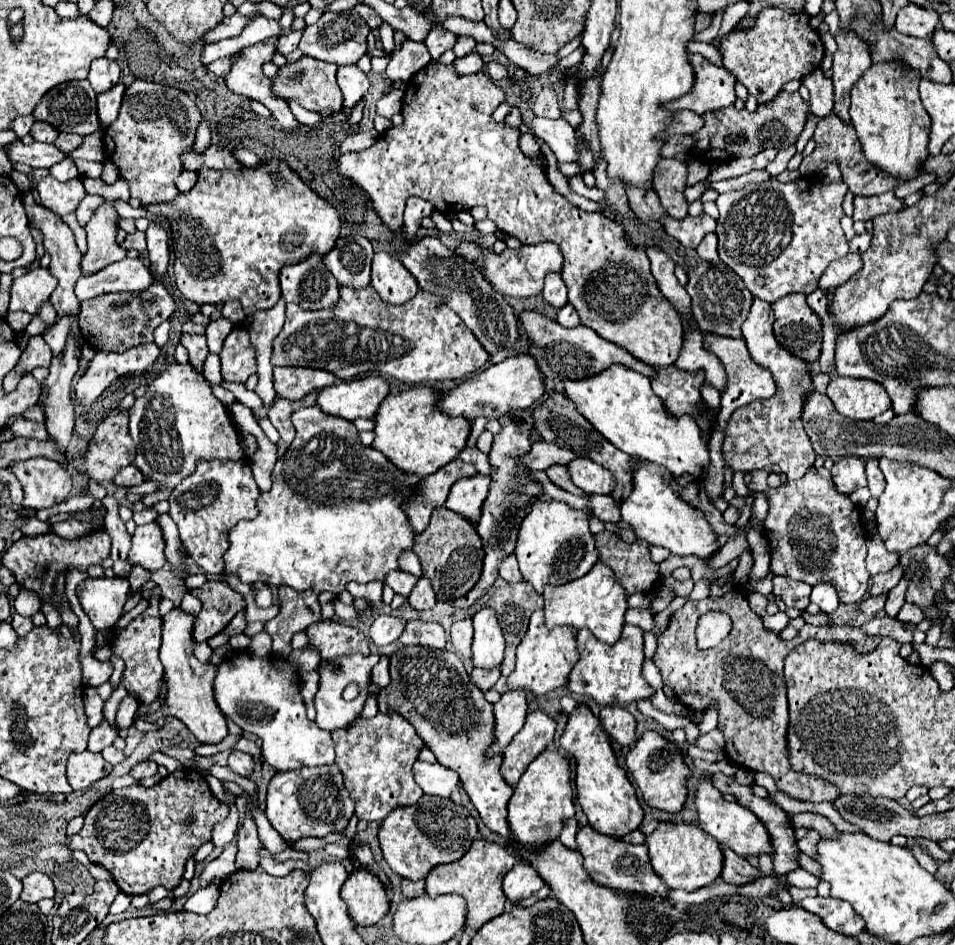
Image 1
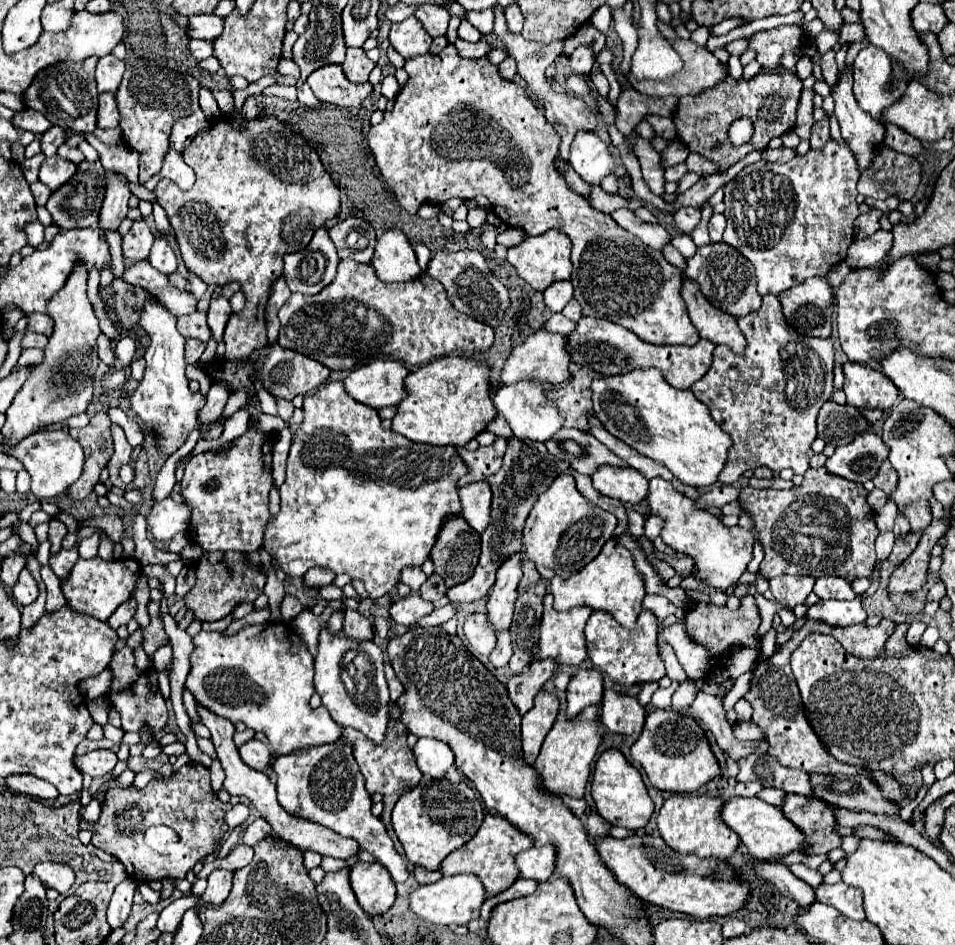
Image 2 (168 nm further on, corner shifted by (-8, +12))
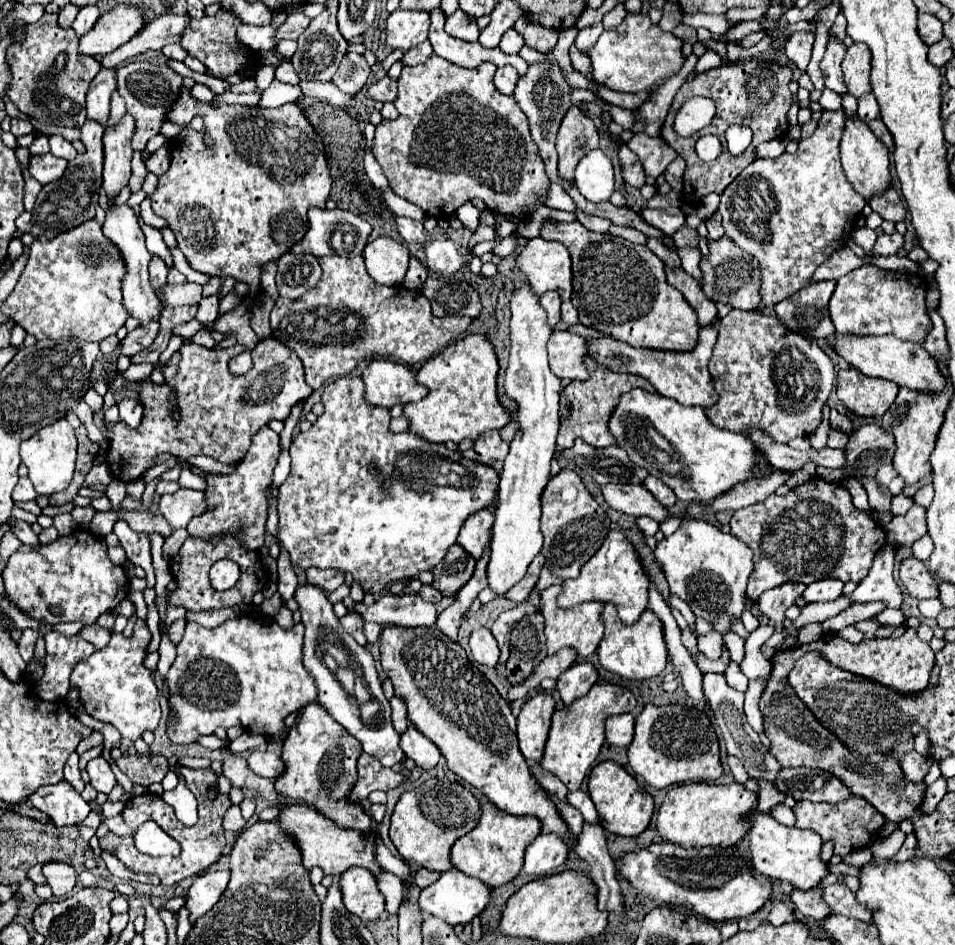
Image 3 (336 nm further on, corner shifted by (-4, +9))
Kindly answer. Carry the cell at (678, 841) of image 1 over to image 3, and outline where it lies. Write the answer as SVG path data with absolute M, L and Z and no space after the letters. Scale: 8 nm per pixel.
M683 783L669 789L657 817L659 835L681 847L731 847L739 843L749 823L745 819L751 815L751 809L757 805L757 795L741 783L729 785L709 785L709 783Z

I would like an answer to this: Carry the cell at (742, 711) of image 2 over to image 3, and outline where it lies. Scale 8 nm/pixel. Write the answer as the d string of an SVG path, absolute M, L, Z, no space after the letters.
M730 660L729 667L725 671L725 677L728 685L740 692L745 693L748 687L749 680L742 673L739 664Z

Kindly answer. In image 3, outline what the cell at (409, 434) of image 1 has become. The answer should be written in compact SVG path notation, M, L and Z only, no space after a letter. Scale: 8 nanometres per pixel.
M469 333L465 339L451 343L439 355L431 357L417 373L417 381L429 389L429 395L419 403L405 405L405 417L409 417L411 421L409 431L431 443L445 443L445 441L459 443L461 439L477 439L487 429L503 429L511 421L511 415L499 403L497 397L497 371L499 371L499 363L495 349L489 343L489 339L485 339L483 335Z

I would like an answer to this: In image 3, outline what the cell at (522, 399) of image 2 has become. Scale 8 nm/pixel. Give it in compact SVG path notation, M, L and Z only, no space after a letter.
M521 283L511 295L511 353L509 367L505 371L505 393L517 401L519 411L515 421L519 423L519 433L511 441L511 451L505 459L505 467L499 483L499 501L495 509L491 559L487 565L489 587L503 597L515 583L521 581L533 557L541 551L543 535L539 531L541 517L541 493L549 483L549 461L555 455L555 439L559 431L559 391L561 379L551 373L547 363L547 341L551 329L545 321L543 307L539 305L539 295L531 285Z

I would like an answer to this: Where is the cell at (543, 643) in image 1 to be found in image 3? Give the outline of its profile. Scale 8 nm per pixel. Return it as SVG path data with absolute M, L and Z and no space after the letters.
M551 585L549 589L543 591L541 595L541 613L545 617L545 637L547 637L547 653L553 655L561 647L573 647L579 653L579 659L587 659L591 653L597 651L599 641L603 639L603 603L601 601L589 601L575 605L571 609L561 609L557 605L557 595L561 593L559 585Z

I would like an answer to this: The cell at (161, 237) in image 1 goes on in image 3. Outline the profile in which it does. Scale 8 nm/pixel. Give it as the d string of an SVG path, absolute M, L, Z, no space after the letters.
M159 257L151 259L151 263L149 263L149 275L151 275L153 291L161 289L167 283L167 265L163 263L163 259L159 259Z

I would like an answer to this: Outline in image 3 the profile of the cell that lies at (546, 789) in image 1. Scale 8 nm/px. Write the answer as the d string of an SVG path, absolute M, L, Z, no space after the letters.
M607 681L595 683L587 695L583 695L581 699L575 699L571 705L565 705L563 709L555 711L541 765L549 773L557 775L567 785L569 791L577 791L603 745L605 719L611 715L631 713L635 707L637 707L637 699L631 693L631 689L613 685Z

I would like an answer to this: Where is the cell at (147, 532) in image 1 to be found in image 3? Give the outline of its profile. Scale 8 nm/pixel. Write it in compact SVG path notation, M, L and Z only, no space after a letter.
M179 489L173 495L163 495L159 509L173 529L181 529L189 525L191 517L197 517L199 513L203 513L203 509L207 509L207 497L203 491Z

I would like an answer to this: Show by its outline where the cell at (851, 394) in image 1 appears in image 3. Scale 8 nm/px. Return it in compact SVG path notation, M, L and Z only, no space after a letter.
M841 369L837 375L837 397L859 417L881 417L895 401L899 387L887 379L871 379L857 369Z

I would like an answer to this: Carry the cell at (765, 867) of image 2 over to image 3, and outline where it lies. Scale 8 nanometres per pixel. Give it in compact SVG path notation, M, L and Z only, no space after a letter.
M793 889L791 901L793 905L807 917L813 917L817 921L823 921L823 917L831 915L831 907L823 901L823 891L821 889L809 889L809 891L799 891Z

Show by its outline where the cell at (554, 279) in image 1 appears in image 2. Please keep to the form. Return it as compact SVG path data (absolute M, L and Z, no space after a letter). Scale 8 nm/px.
M561 280L561 282L553 282L545 292L545 304L551 312L561 312L563 306L573 298L573 286L569 280Z

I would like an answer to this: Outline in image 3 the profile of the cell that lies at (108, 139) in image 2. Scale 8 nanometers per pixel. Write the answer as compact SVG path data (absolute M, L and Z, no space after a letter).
M117 91L115 95L111 95L111 117L109 117L107 125L113 125L121 117L121 113L125 113L125 101Z

